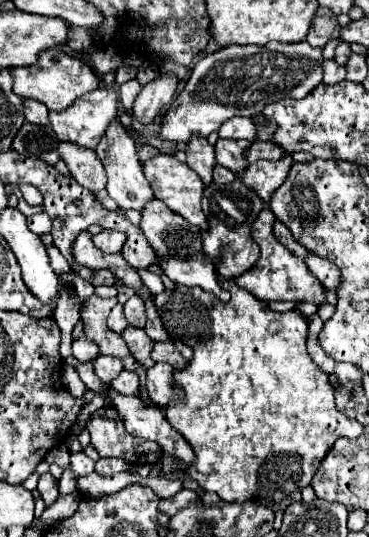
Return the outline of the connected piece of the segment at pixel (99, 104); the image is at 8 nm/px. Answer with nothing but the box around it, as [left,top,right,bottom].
[49,88,117,148]

